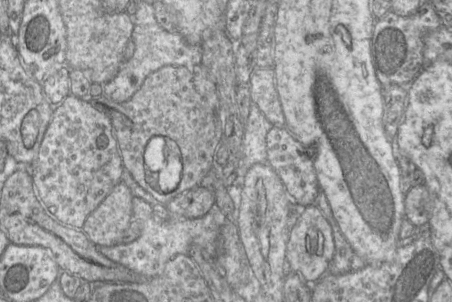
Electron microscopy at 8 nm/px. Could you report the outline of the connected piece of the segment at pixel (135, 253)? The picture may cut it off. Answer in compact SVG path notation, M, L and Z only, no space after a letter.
M213 204L212 209L199 218L171 216L167 221L162 221L152 215L142 222L142 232L134 241L114 246L96 247L108 259L123 265L135 273L144 277L154 277L163 271L166 263L174 256L187 254L192 245L201 246L215 258L220 227L226 219L227 217L215 204Z

